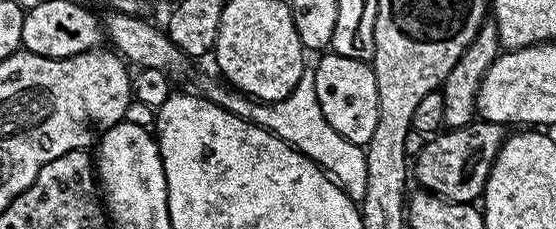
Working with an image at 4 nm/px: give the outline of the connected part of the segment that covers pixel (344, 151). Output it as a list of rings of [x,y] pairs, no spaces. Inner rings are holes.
[[[305,70],[297,86],[293,86],[293,90],[284,100],[270,102],[256,102],[242,92],[232,90],[226,83],[218,83],[205,85],[201,88],[202,95],[217,106],[267,128],[273,135],[280,136],[286,144],[292,144],[298,152],[319,165],[347,193],[350,200],[361,202],[365,198],[369,170],[364,145],[349,142],[349,138],[341,138],[341,134],[337,134],[337,130],[333,130],[333,126],[325,122],[325,114],[321,114],[321,102],[317,102],[314,71]]]

